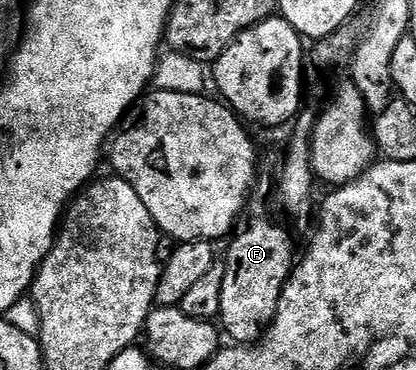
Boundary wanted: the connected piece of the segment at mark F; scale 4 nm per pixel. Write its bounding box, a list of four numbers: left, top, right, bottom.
[217,218,297,344]

